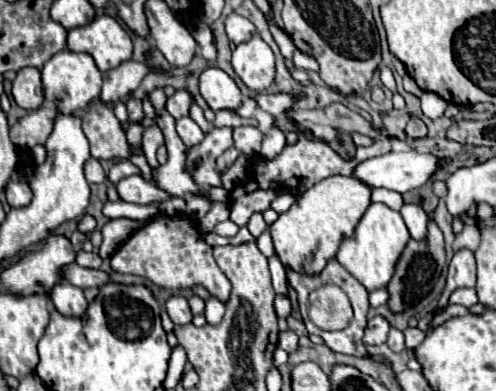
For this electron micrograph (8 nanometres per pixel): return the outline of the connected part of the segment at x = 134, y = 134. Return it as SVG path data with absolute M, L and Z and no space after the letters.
M132 122L132 126L128 128L128 142L136 148L136 152L138 152L140 140L142 140L142 132L144 132L144 128L138 122Z

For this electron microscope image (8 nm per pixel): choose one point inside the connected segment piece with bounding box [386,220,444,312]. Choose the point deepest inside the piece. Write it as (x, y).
(421, 262)

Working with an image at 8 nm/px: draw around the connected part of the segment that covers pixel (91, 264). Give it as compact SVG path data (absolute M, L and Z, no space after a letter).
M80 250L78 256L76 256L76 264L84 266L84 268L100 268L102 258L96 252L84 252L84 250Z

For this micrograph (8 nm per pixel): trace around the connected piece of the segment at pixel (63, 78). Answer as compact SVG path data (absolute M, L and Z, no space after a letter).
M62 50L54 54L42 66L42 86L44 86L44 100L52 102L56 112L60 114L82 114L84 108L100 96L102 88L102 72L94 64L90 54L76 54L70 50Z

